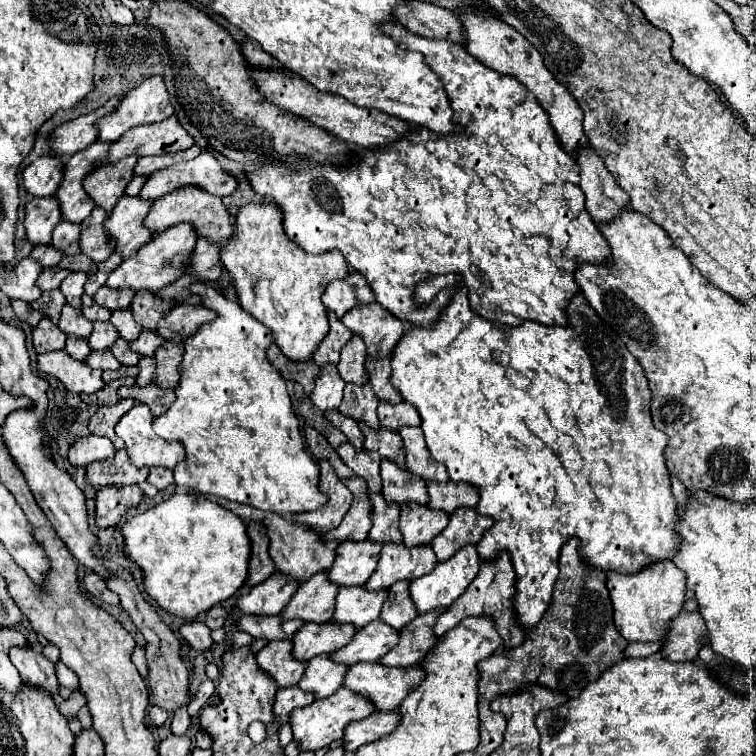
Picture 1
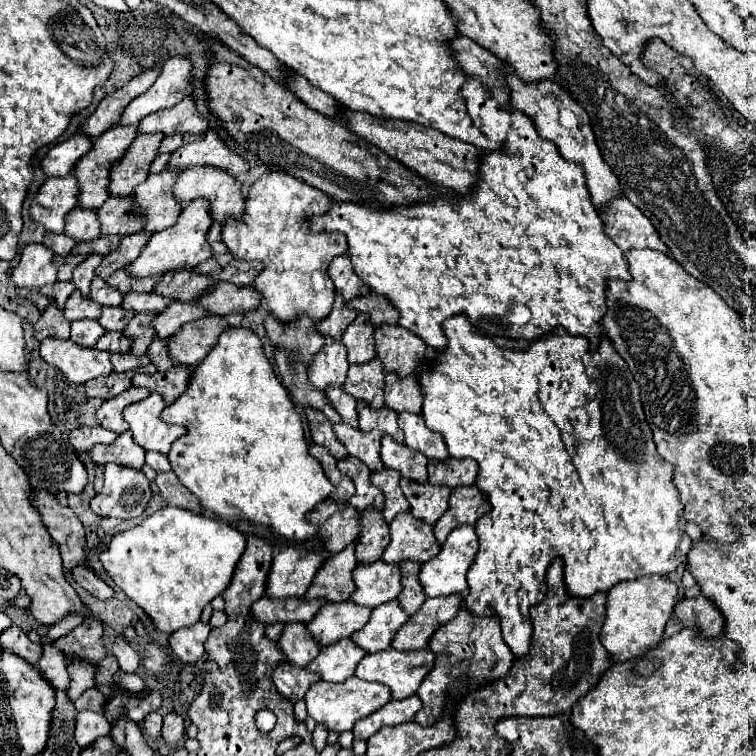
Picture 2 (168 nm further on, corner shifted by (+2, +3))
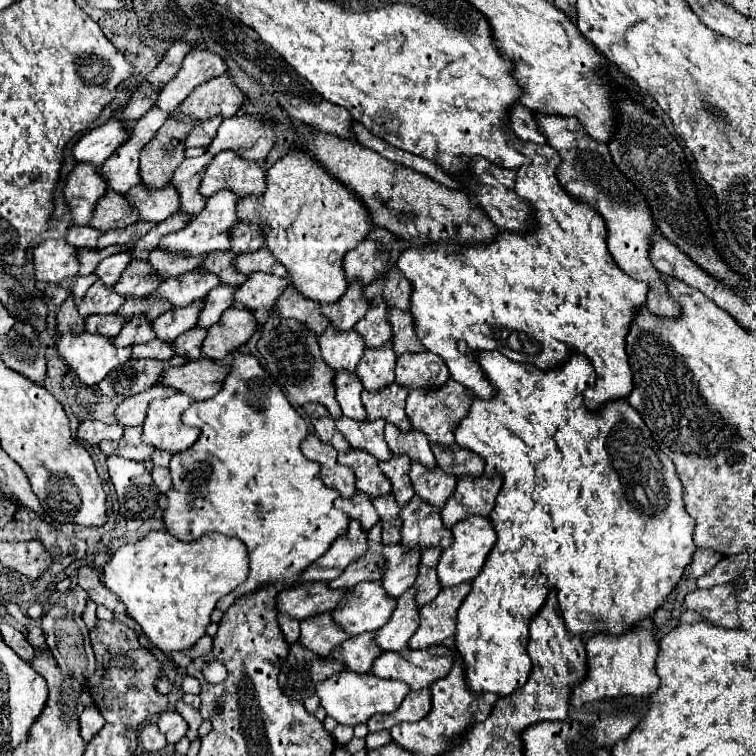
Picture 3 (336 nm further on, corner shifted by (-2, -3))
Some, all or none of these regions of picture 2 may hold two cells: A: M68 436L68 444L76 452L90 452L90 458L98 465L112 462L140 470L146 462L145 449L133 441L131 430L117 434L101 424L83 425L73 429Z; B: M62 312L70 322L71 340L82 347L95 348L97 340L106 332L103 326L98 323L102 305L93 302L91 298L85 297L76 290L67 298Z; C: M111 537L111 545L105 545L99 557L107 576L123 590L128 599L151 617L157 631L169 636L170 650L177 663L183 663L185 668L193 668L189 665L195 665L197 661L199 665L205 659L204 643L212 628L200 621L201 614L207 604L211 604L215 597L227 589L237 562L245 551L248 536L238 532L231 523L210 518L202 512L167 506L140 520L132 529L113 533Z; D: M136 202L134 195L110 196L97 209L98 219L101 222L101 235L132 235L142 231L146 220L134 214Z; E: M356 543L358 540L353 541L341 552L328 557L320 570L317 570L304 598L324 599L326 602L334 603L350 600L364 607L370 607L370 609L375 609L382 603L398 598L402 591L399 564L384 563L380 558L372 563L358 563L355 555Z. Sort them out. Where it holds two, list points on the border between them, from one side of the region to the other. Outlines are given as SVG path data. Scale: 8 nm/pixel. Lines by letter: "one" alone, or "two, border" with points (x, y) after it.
A: two, border (118, 434), (110, 443), (102, 444), (97, 442), (90, 451)
B: two, border (97, 320), (95, 318), (77, 318), (70, 322)
C: two, border (199, 621), (183, 628), (167, 635)
D: one
E: two, border (358, 563), (352, 571), (355, 587), (350, 595), (350, 599)

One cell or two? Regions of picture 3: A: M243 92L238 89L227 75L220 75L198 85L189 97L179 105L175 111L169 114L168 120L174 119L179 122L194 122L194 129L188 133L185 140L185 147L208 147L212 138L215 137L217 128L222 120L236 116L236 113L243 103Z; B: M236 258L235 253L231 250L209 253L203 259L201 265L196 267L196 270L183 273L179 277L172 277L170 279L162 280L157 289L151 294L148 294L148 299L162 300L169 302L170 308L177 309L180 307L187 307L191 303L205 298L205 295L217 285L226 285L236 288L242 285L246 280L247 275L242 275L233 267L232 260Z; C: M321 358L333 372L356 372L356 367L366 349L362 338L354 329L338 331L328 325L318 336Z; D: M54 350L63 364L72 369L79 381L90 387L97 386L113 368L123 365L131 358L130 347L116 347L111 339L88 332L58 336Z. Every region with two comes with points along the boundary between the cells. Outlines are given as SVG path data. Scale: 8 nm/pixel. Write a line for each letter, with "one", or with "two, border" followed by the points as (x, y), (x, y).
A: two, border (222, 119), (217, 115), (195, 125)
B: two, border (196, 271), (212, 272), (220, 283)
C: one
D: one

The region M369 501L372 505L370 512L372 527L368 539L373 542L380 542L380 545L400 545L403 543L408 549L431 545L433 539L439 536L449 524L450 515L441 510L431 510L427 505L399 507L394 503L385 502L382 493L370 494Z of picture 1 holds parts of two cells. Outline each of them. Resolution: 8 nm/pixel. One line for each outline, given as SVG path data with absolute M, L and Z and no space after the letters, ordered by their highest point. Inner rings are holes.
M382 493L370 494L369 501L372 505L370 512L372 527L368 539L380 542L380 545L400 545L402 535L399 528L399 505L385 502Z
M429 506L400 507L399 528L402 543L408 549L431 545L449 524L450 515Z

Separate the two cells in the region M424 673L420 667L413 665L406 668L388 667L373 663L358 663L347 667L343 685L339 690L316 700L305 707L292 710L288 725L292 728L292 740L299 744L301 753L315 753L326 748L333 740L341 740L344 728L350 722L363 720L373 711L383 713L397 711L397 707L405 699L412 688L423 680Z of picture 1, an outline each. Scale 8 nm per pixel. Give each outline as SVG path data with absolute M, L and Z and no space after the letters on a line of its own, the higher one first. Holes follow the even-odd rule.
M358 663L347 667L342 687L351 690L351 693L367 698L375 711L387 713L397 711L397 707L405 699L412 688L423 680L424 673L420 667L413 665L406 668L388 667L373 663Z
M341 687L339 690L322 698L316 700L305 707L298 707L292 710L289 715L288 725L292 728L292 740L299 744L301 753L315 753L321 748L326 748L333 742L333 740L341 740L344 735L344 728L350 722L363 720L370 716L375 708L370 705L367 698L358 696L358 694L351 693L351 690Z

